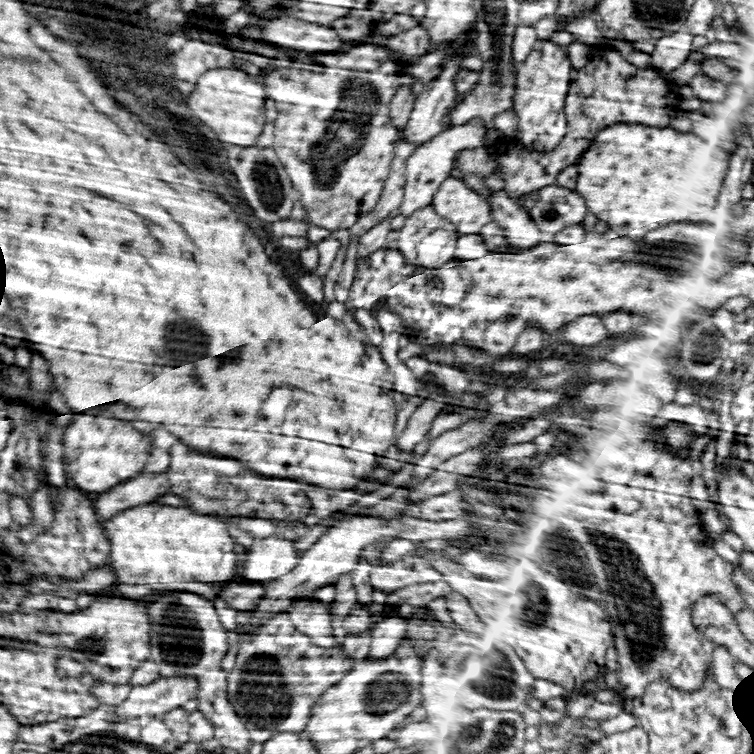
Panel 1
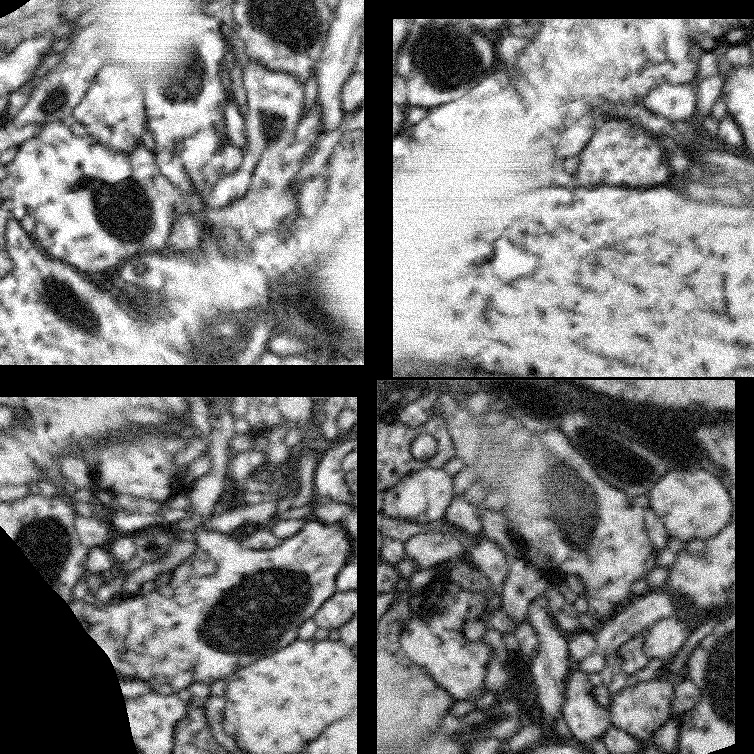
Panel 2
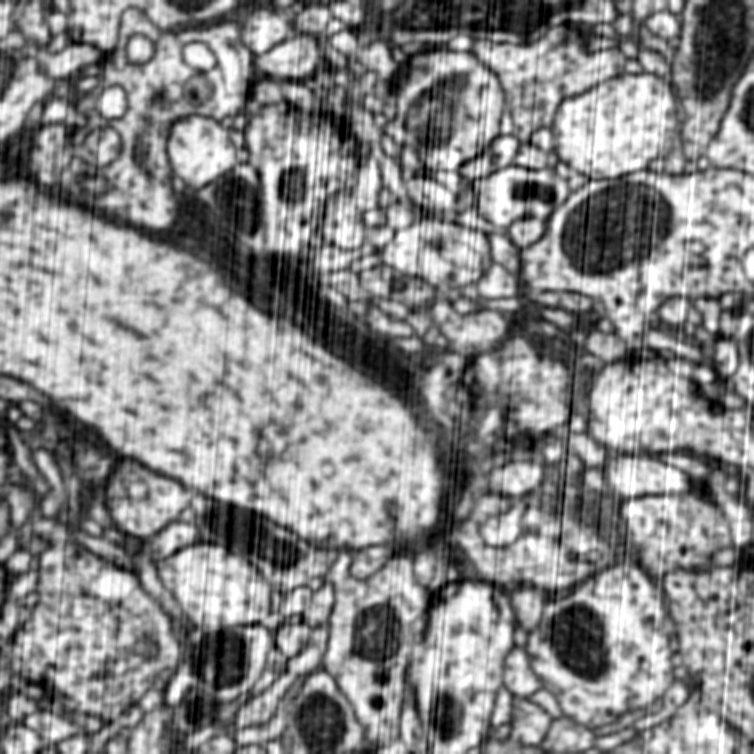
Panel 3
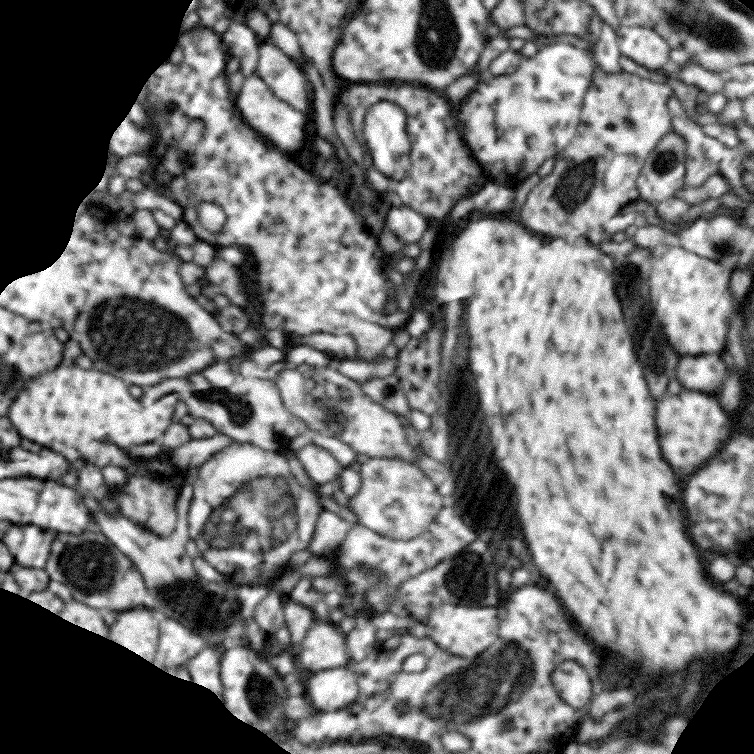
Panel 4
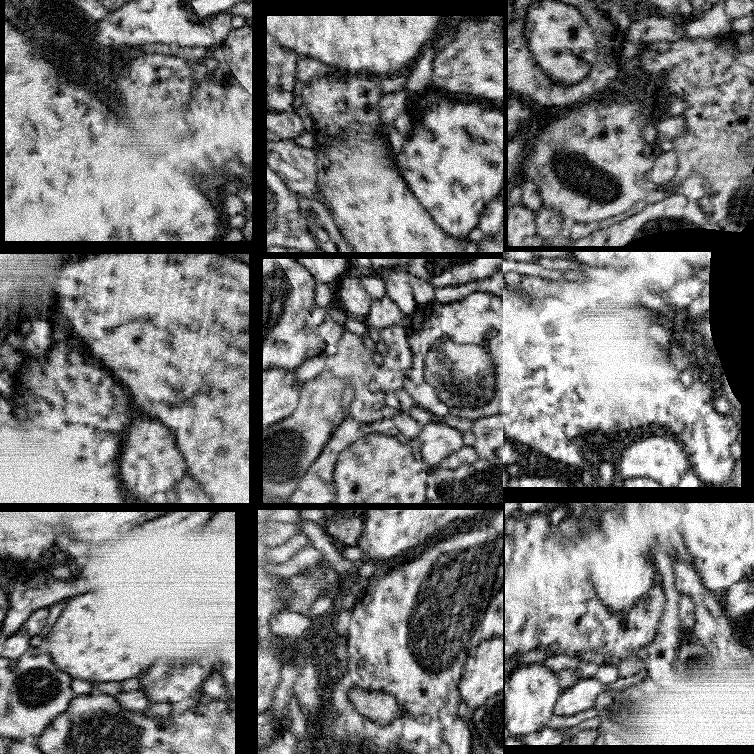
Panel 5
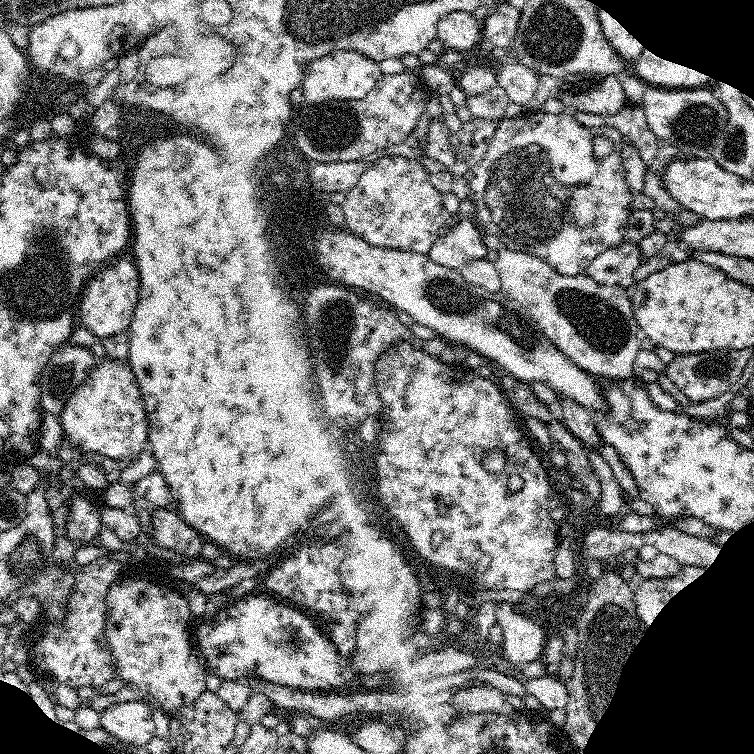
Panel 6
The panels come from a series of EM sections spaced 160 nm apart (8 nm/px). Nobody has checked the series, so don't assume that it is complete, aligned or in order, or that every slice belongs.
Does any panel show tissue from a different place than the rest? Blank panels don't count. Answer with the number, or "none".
none

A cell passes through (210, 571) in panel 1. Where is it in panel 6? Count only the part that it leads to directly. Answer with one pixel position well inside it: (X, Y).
(105, 414)

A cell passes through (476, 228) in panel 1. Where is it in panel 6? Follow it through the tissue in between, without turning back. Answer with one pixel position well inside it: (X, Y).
(464, 244)

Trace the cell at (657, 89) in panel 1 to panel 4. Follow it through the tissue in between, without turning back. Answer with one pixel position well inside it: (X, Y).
(150, 492)

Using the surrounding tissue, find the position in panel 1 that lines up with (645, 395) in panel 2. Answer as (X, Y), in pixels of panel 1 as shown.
(213, 213)

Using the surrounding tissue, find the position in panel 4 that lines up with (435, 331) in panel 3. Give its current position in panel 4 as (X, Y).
(395, 367)

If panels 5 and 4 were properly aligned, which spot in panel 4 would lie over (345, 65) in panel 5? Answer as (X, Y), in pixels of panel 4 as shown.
(550, 236)

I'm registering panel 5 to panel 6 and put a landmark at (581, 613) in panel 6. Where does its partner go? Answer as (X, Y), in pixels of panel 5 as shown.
(709, 399)

